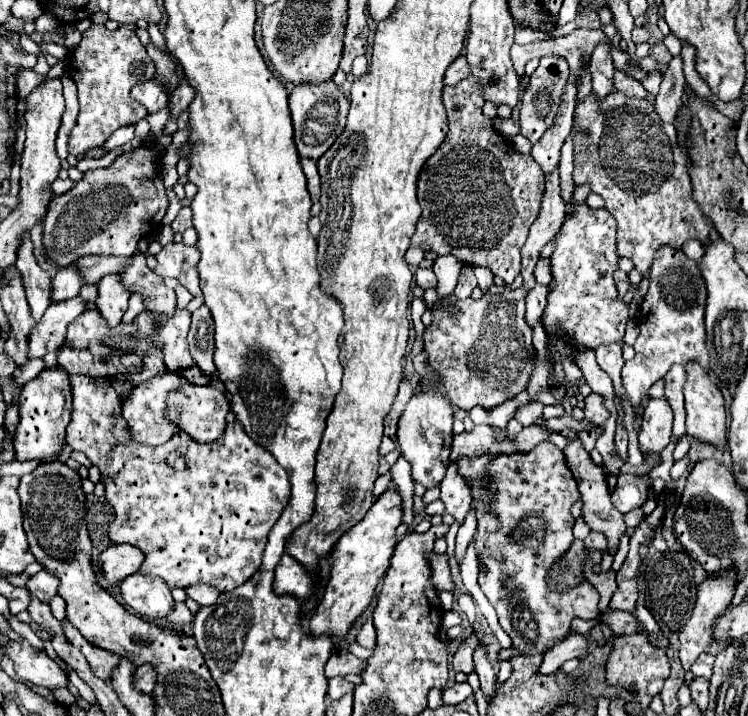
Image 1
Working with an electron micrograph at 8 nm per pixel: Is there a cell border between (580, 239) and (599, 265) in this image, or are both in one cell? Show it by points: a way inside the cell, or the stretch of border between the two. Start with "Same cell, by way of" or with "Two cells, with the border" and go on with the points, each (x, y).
Same cell, by way of (584, 256)

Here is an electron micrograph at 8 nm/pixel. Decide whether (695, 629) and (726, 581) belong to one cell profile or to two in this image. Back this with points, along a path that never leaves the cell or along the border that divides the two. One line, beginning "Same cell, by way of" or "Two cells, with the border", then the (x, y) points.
Same cell, by way of (716, 606)

